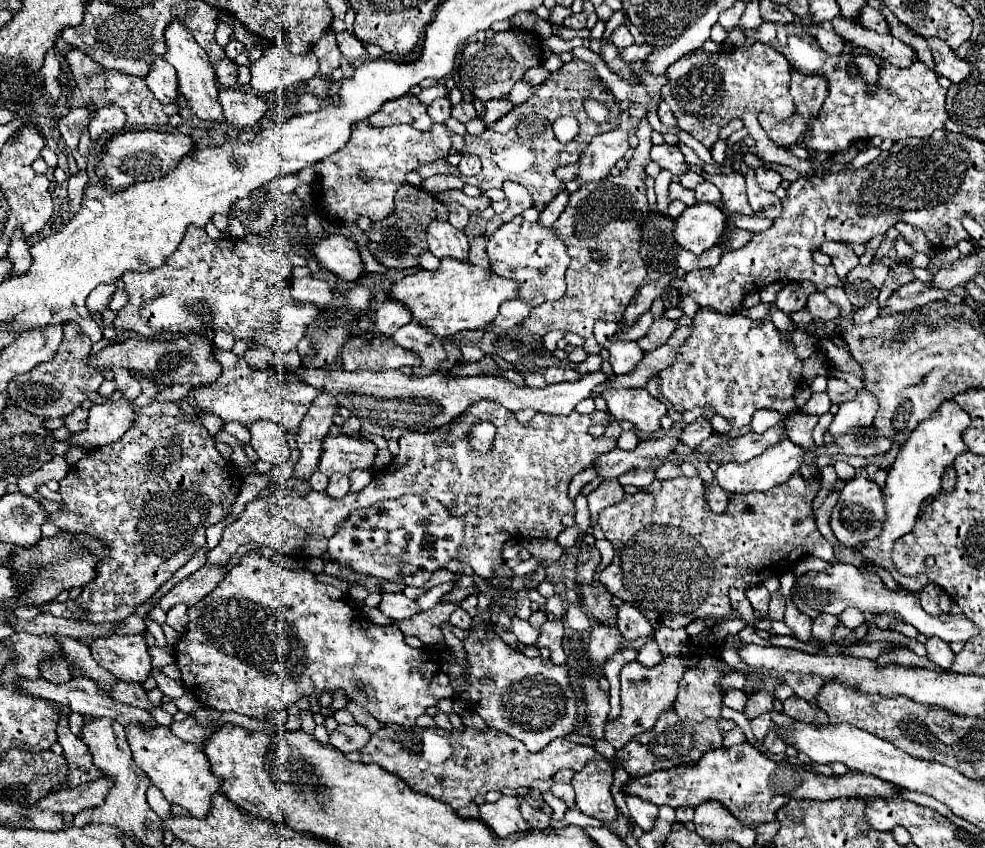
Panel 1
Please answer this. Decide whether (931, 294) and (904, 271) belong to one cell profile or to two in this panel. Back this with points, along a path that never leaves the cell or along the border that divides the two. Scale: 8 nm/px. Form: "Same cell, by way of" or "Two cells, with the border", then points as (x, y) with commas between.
Two cells, with the border (879, 311), (884, 310), (887, 301), (891, 299), (896, 290), (915, 280)

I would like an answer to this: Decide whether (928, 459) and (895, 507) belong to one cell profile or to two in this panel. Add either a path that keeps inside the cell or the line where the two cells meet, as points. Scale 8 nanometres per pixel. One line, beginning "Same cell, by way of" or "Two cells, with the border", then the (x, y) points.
Same cell, by way of (926, 459)

